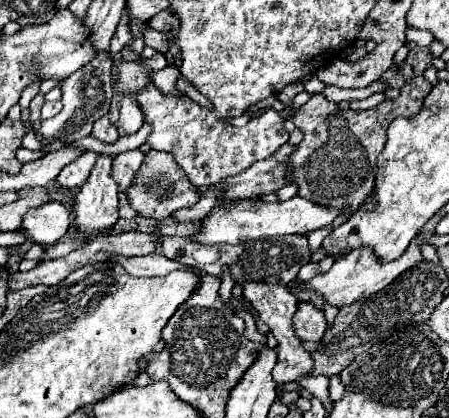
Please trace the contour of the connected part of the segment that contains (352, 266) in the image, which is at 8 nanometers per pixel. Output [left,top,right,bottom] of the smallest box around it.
[302,234,426,306]

